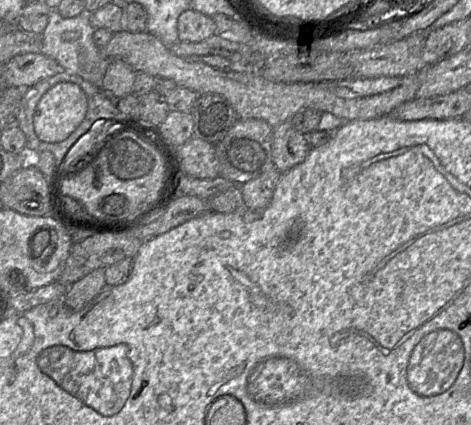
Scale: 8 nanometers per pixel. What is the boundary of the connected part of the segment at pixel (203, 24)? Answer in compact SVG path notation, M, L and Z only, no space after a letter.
M192 8L182 12L177 21L178 39L182 42L201 42L217 33L213 19Z

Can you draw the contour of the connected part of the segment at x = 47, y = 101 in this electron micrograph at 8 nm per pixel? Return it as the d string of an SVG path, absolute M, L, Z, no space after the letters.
M59 82L40 98L33 115L37 137L46 143L65 140L83 121L87 97L73 82Z

